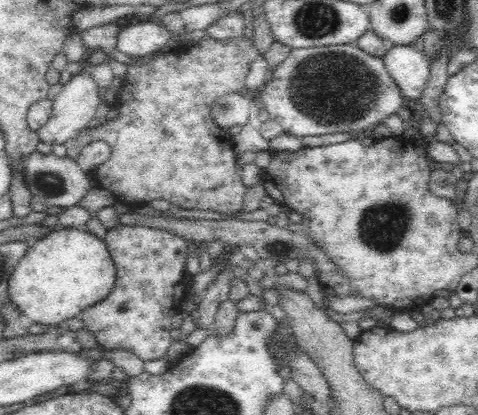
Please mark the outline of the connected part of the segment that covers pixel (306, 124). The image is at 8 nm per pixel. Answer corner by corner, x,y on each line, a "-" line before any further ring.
356,44
346,46
310,46
292,50
290,56
274,68
274,78
270,84
262,86
258,90
258,98
264,104
264,108
270,114
270,120
276,120
284,134
292,136
322,136
322,134
352,134
372,130
378,124
384,124
386,118
392,118
398,114
404,106
408,106
408,100
404,98
402,90
394,82
392,74
386,70
384,58
372,56
364,50
360,50

